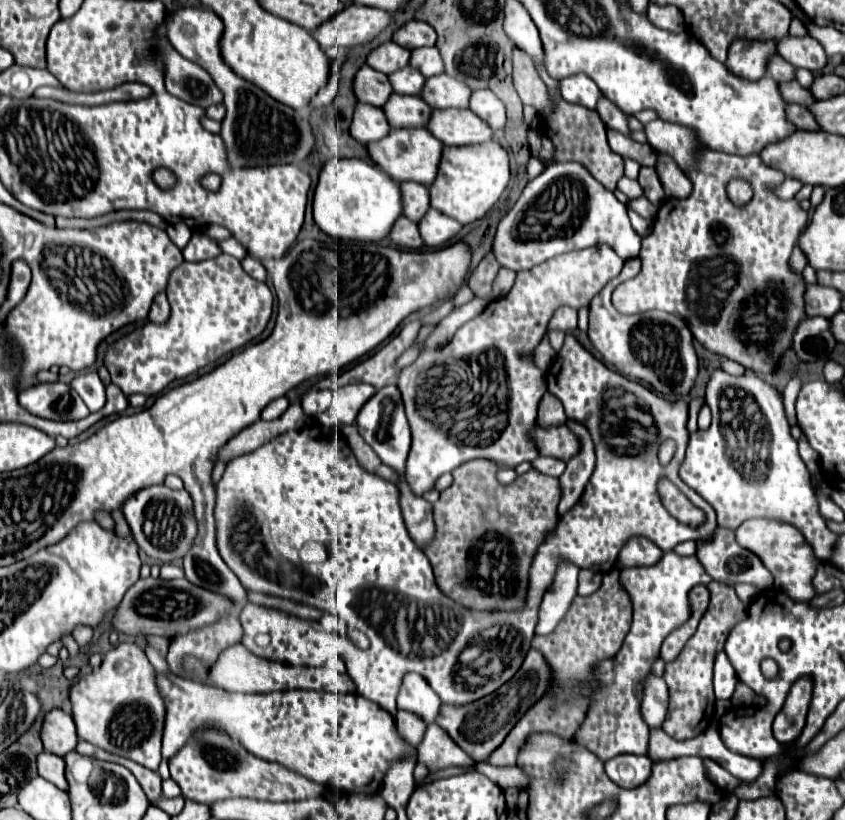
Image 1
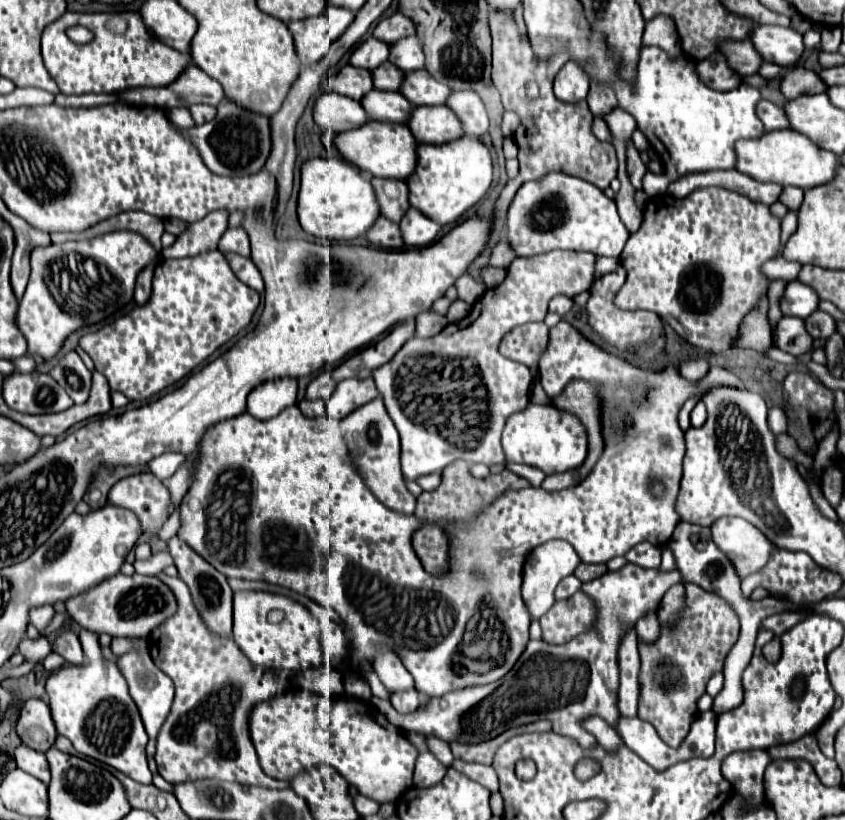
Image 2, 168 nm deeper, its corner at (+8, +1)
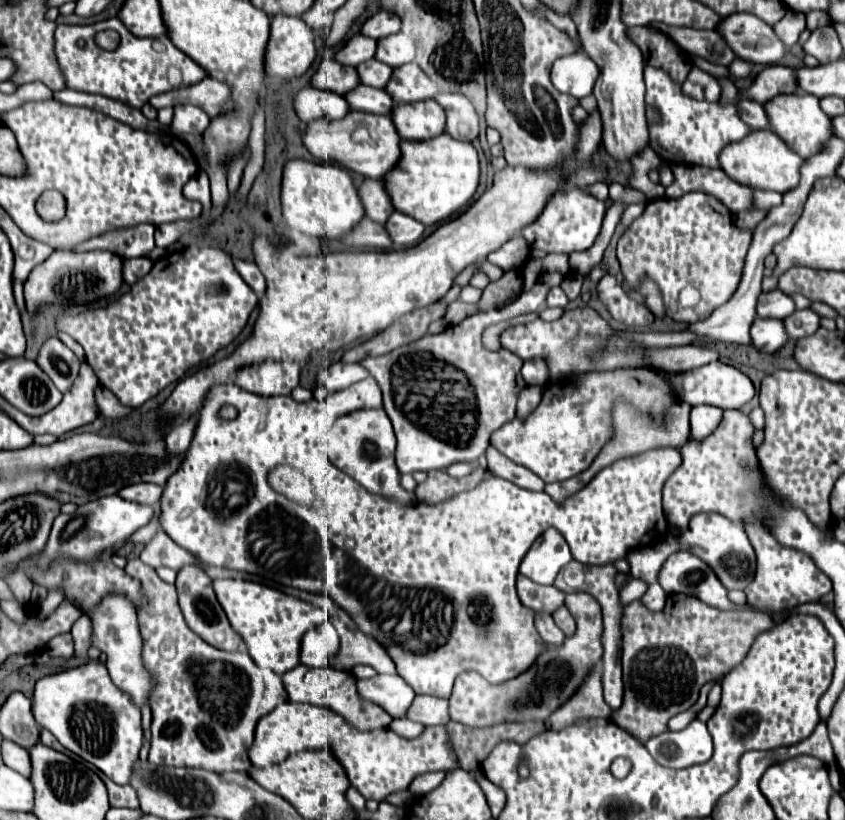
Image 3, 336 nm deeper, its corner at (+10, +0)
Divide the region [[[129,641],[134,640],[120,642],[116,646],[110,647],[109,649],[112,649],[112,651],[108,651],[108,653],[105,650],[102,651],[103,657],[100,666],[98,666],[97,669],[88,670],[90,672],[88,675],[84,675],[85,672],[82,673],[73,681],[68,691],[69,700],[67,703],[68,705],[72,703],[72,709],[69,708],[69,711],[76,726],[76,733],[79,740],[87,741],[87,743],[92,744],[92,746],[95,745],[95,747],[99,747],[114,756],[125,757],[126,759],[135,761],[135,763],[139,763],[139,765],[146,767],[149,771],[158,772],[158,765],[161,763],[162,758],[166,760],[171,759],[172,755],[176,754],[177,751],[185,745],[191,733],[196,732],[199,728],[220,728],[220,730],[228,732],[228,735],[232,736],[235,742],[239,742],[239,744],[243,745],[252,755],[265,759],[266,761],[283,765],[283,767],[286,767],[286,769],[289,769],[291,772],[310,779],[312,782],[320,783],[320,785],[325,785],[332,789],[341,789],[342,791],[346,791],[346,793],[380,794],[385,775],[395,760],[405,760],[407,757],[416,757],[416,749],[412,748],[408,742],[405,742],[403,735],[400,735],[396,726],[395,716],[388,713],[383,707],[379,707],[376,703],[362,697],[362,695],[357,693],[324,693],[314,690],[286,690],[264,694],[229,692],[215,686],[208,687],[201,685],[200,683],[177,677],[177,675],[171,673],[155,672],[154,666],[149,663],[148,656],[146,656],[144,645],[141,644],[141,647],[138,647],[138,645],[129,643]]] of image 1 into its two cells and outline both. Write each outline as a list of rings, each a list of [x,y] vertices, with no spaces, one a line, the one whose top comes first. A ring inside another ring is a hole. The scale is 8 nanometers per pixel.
[[[126,640],[125,642],[120,642],[116,646],[110,647],[109,649],[112,649],[112,651],[108,651],[108,653],[105,650],[102,651],[103,657],[100,666],[98,666],[97,669],[88,670],[90,672],[88,675],[84,675],[85,672],[82,673],[75,681],[73,681],[72,686],[68,691],[69,700],[67,703],[68,705],[72,703],[72,709],[69,708],[69,711],[76,726],[76,733],[79,740],[87,741],[87,743],[92,744],[92,746],[95,745],[95,747],[99,747],[100,749],[103,749],[107,753],[111,753],[114,756],[125,757],[126,759],[135,761],[135,763],[139,763],[139,765],[146,767],[146,769],[149,771],[158,772],[158,765],[162,760],[161,745],[165,714],[164,700],[161,699],[160,693],[156,688],[154,666],[149,663],[144,645],[141,644],[141,647],[138,647],[138,645],[129,643],[129,641],[134,640]]]
[[[155,672],[155,682],[156,688],[160,693],[161,699],[164,700],[165,706],[161,754],[162,758],[166,760],[171,759],[172,755],[176,754],[177,751],[185,745],[189,736],[191,736],[191,733],[196,732],[199,728],[220,728],[220,730],[228,732],[228,735],[232,736],[232,738],[235,739],[235,742],[239,742],[239,744],[243,745],[243,747],[246,748],[249,753],[252,753],[252,755],[265,759],[266,761],[283,765],[283,767],[286,767],[286,769],[289,769],[291,772],[297,773],[297,775],[301,775],[301,777],[305,777],[306,779],[310,779],[312,782],[320,783],[320,785],[325,785],[332,789],[341,789],[342,791],[346,791],[346,793],[380,794],[385,775],[388,773],[395,760],[405,760],[407,757],[416,757],[416,749],[412,748],[408,742],[405,742],[403,735],[400,735],[396,726],[395,716],[388,713],[383,707],[379,707],[376,703],[369,701],[369,699],[366,699],[357,693],[335,694],[314,690],[286,690],[264,694],[244,694],[229,692],[215,686],[208,687],[206,685],[201,685],[200,683],[177,677],[177,675],[171,673],[158,672]]]

